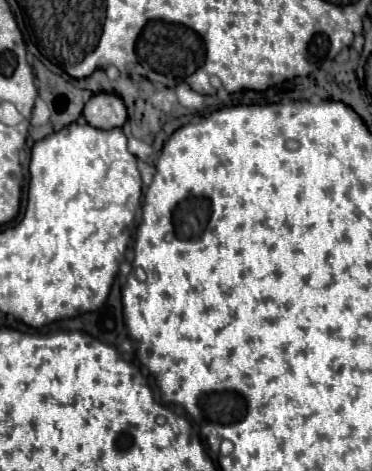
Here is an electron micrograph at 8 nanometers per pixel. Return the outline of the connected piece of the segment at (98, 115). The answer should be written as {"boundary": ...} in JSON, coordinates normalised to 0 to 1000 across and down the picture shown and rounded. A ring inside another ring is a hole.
{"boundary":[[[261,197],[239,210],[223,231],[223,248],[245,270],[261,274],[315,274],[341,257],[341,236],[331,214],[304,197]]]}

